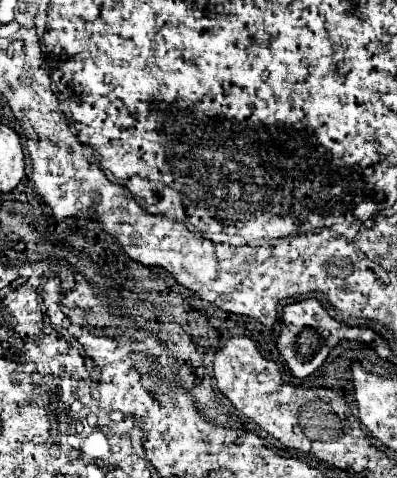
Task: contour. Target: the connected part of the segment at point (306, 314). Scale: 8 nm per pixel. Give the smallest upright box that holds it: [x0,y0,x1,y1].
[276,297,348,379]

